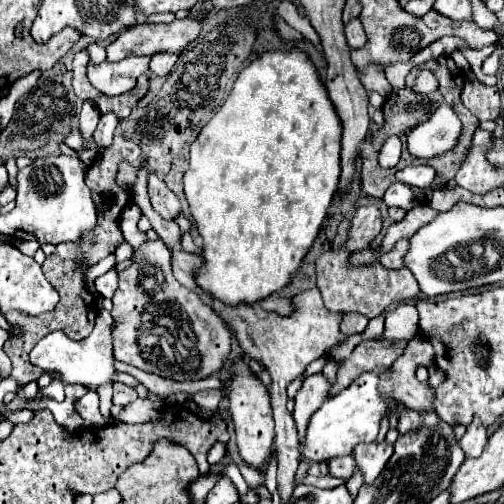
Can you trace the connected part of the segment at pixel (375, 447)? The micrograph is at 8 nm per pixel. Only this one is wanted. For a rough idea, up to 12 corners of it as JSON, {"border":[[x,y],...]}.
{"border":[[386,442],[360,444],[352,456],[372,486],[392,456]]}

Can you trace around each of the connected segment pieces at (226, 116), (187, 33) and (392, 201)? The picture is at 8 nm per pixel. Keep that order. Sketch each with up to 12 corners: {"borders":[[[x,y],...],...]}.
{"borders":[[[300,48],[264,52],[190,146],[198,284],[290,284],[340,180]],[[200,20],[142,24],[106,46],[108,60],[180,52],[200,34]],[[394,182],[382,200],[386,206],[410,210],[416,206],[414,192]]]}

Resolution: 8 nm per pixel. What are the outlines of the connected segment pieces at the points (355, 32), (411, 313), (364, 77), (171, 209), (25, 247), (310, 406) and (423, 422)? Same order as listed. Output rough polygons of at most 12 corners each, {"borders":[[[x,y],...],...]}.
{"borders":[[[360,20],[346,24],[344,32],[350,48],[366,44],[366,34]],[[412,302],[386,312],[384,338],[412,340],[418,310]],[[378,66],[360,70],[368,92],[378,92],[384,100],[392,94],[384,70]],[[158,174],[148,176],[154,212],[168,222],[182,214],[178,196]],[[14,238],[11,243],[23,254],[34,256],[40,248],[37,240],[23,241]],[[314,374],[304,380],[294,402],[294,420],[300,440],[308,418],[328,398],[328,382]],[[404,409],[397,430],[406,434],[418,428],[438,426],[440,418]]]}

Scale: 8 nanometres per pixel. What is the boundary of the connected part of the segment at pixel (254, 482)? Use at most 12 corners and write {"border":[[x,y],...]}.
{"border":[[238,465],[247,484],[264,486],[265,470]]}

